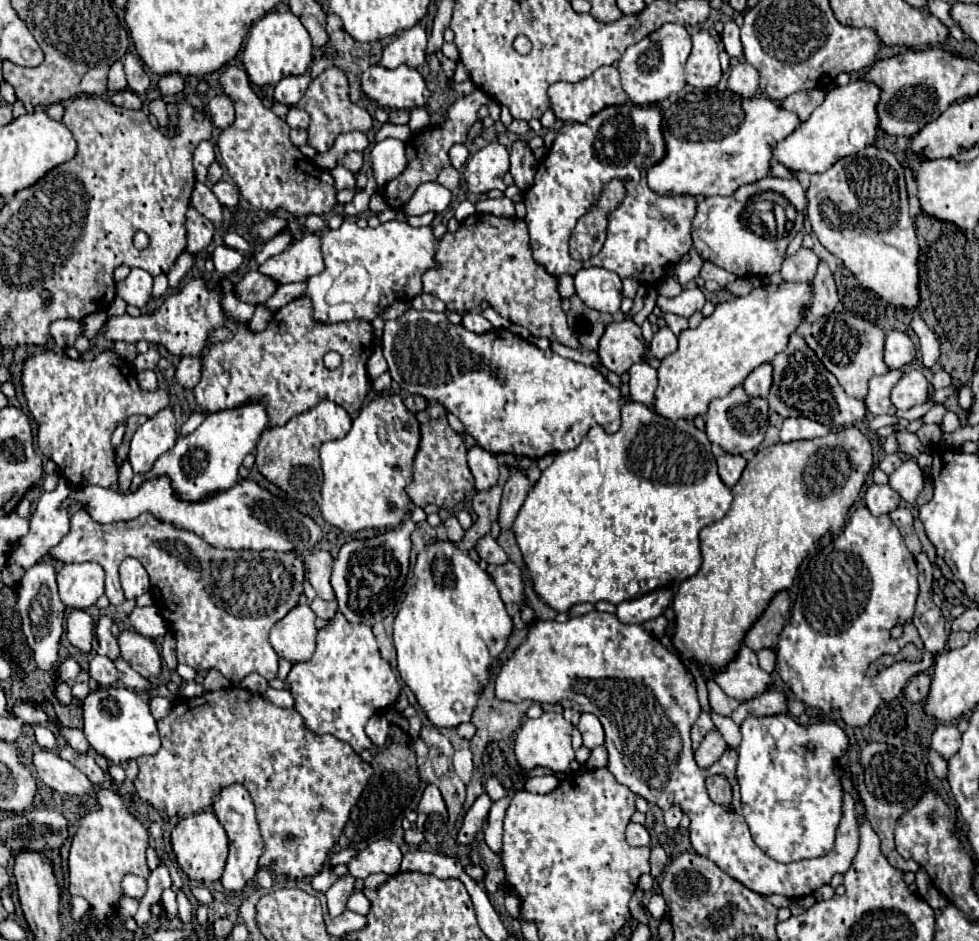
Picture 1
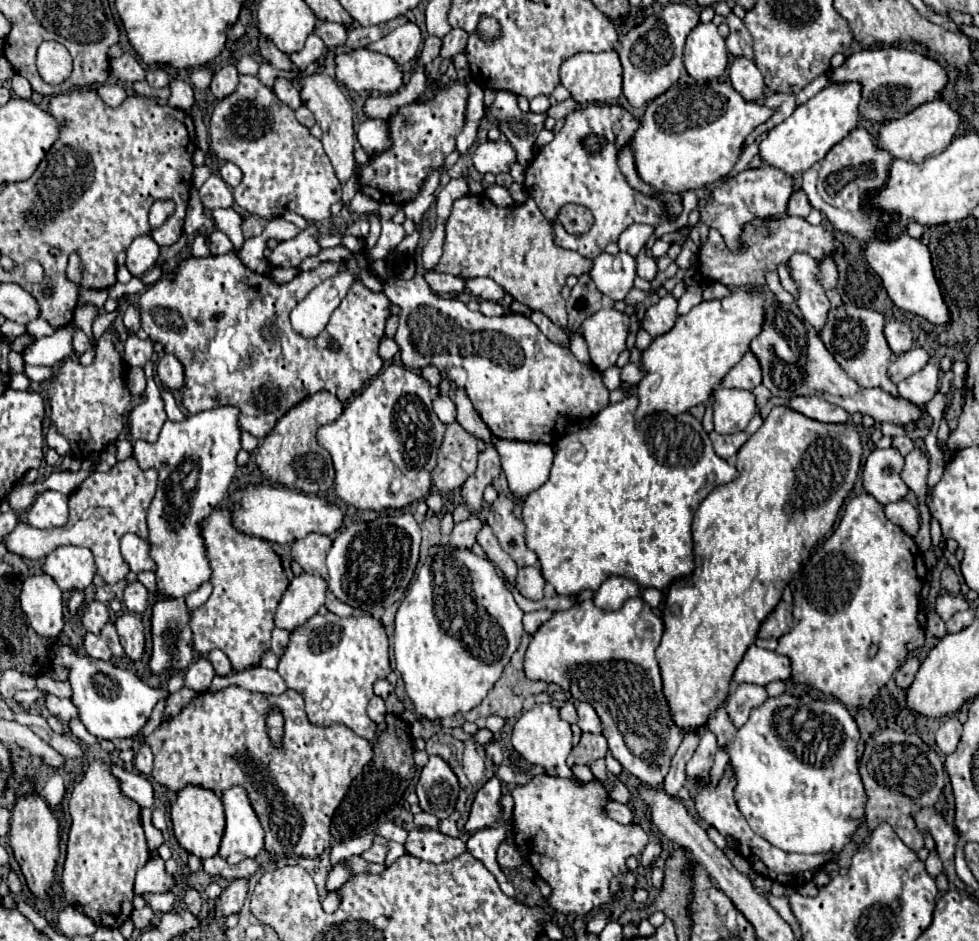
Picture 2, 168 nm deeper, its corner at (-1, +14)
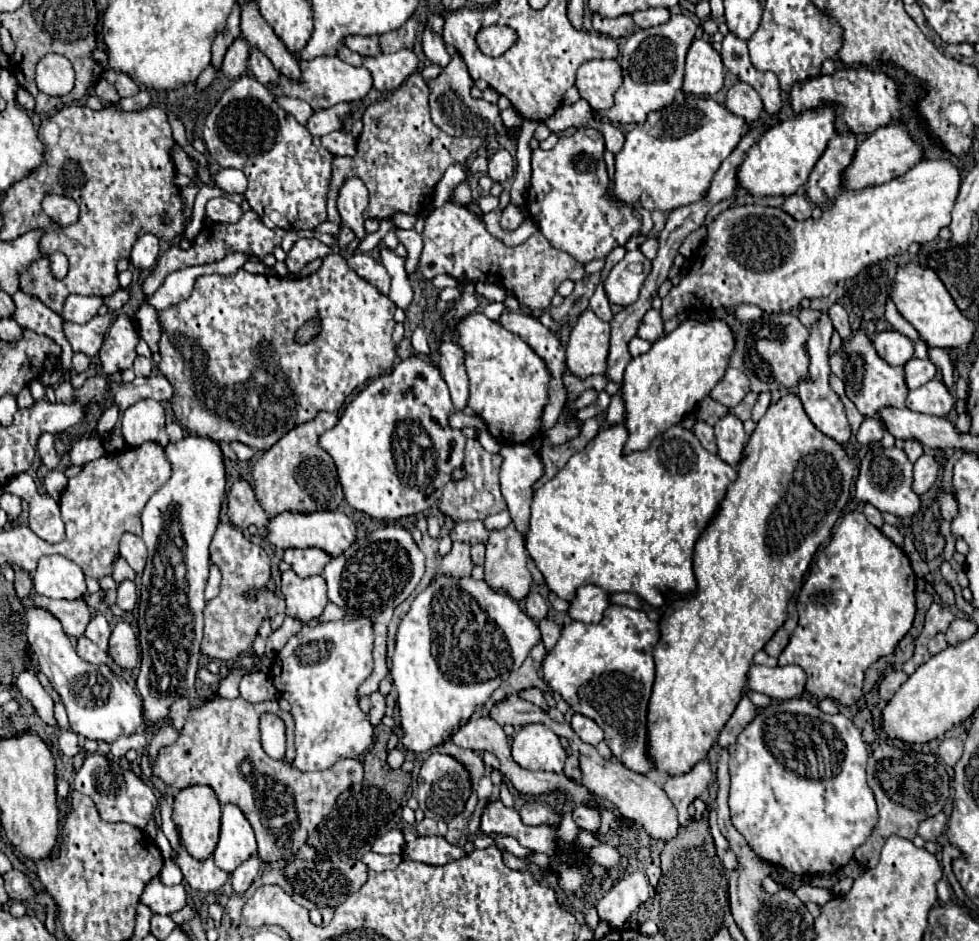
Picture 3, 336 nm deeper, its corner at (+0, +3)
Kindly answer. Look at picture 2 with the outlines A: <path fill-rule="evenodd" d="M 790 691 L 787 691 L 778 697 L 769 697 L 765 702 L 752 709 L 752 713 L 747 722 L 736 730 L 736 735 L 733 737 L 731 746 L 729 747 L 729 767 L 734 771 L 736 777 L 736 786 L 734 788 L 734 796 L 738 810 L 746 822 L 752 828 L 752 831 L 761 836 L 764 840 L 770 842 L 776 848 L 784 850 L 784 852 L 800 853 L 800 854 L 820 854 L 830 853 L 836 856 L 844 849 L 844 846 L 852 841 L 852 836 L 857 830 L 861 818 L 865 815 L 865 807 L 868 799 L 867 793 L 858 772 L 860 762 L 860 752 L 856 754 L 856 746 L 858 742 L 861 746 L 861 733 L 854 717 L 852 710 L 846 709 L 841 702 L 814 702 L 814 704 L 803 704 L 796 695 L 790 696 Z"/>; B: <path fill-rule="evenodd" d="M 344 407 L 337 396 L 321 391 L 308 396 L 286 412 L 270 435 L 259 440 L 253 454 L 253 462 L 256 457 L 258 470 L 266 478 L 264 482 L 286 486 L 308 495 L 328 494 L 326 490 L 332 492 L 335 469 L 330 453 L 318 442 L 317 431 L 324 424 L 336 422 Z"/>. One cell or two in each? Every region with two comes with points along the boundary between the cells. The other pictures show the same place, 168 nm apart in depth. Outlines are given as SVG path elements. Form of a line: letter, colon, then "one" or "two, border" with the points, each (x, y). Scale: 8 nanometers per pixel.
A: one
B: one

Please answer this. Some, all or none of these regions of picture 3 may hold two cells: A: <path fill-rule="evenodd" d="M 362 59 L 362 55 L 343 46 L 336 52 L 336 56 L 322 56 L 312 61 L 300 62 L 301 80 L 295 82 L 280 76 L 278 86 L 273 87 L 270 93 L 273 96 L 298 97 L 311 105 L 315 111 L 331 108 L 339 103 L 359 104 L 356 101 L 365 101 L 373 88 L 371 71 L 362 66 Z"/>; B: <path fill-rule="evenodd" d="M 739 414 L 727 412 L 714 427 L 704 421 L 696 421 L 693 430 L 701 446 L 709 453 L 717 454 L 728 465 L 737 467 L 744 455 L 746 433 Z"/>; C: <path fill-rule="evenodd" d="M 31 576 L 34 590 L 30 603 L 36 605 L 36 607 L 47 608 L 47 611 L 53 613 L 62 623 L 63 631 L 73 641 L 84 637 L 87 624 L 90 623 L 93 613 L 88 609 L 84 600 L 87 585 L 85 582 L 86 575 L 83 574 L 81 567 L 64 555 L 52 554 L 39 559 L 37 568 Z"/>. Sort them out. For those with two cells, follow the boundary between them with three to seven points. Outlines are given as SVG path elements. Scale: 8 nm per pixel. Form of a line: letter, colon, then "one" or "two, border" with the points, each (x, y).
A: two, border (336, 56), (348, 64), (361, 66)
B: two, border (714, 427), (715, 440), (716, 453)
C: two, border (33, 593), (43, 594), (55, 599), (83, 599)

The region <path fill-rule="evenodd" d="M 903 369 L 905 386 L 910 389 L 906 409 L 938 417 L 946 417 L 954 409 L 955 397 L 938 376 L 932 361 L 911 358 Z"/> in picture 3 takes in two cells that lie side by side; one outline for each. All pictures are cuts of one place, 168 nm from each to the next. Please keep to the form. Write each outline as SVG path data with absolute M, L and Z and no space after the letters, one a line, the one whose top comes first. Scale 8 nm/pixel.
M911 358L903 366L905 386L910 390L931 381L939 375L937 366L930 360Z
M937 376L921 387L909 390L905 406L916 413L946 417L954 409L954 401L953 393L946 388L942 378Z

